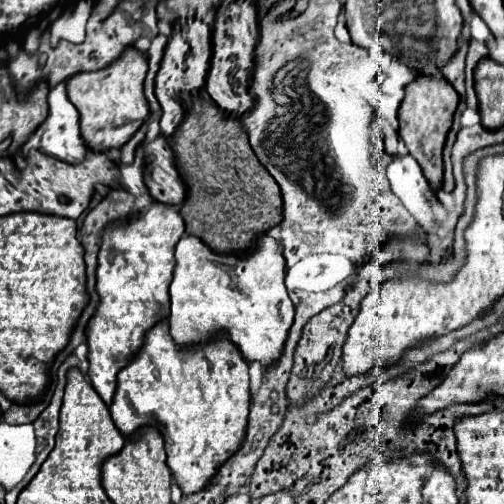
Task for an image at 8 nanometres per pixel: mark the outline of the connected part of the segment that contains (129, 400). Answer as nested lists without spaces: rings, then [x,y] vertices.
[[[163,321],[147,333],[143,351],[121,369],[111,417],[125,439],[135,437],[143,425],[153,425],[165,441],[167,465],[177,487],[189,495],[205,489],[217,469],[245,443],[249,403],[247,365],[225,335],[183,351],[173,343],[169,323]]]

